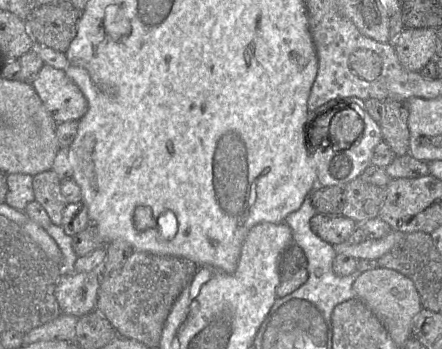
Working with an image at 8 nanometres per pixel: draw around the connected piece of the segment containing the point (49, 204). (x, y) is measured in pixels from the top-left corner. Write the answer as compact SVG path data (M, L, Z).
M52 170L33 176L34 200L47 212L54 225L62 226L63 210L68 204L61 193L62 180Z

